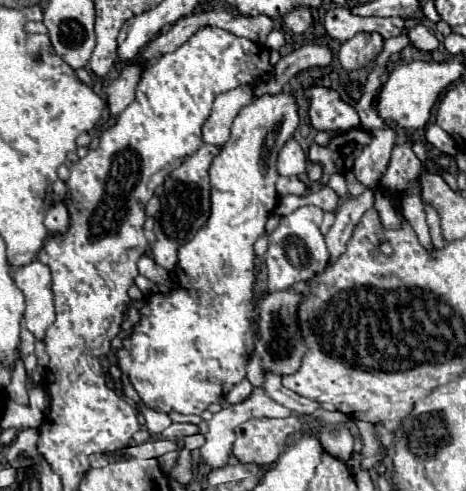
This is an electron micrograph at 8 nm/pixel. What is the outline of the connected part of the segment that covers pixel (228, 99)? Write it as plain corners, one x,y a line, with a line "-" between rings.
236,86
228,92
218,94
212,104
212,114
202,128
204,142
222,148
230,138
230,126
234,122
234,116
240,112
244,104
250,104
252,100
252,86

